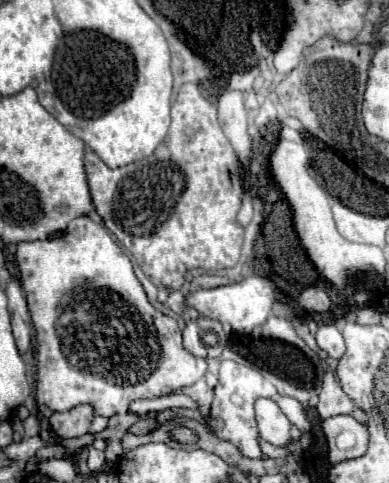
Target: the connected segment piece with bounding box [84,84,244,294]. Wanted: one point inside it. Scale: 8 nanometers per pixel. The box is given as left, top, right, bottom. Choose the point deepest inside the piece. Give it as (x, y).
(176, 210)

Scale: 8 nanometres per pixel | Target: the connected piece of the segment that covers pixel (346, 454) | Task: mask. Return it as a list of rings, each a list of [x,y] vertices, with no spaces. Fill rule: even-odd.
[[[332,416],[322,422],[332,464],[360,458],[368,452],[368,430],[352,416]]]

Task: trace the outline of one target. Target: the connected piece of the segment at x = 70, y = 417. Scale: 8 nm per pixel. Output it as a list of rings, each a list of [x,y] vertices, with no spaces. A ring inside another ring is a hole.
[[[82,404],[82,406],[76,406],[76,408],[68,410],[68,412],[54,412],[50,416],[50,424],[60,438],[70,440],[70,438],[84,436],[88,432],[88,426],[90,426],[92,418],[94,418],[92,406]]]

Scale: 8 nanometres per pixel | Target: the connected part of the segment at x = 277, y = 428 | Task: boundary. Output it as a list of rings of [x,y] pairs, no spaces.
[[[256,400],[256,422],[260,436],[274,446],[286,446],[290,442],[290,420],[274,400]]]

